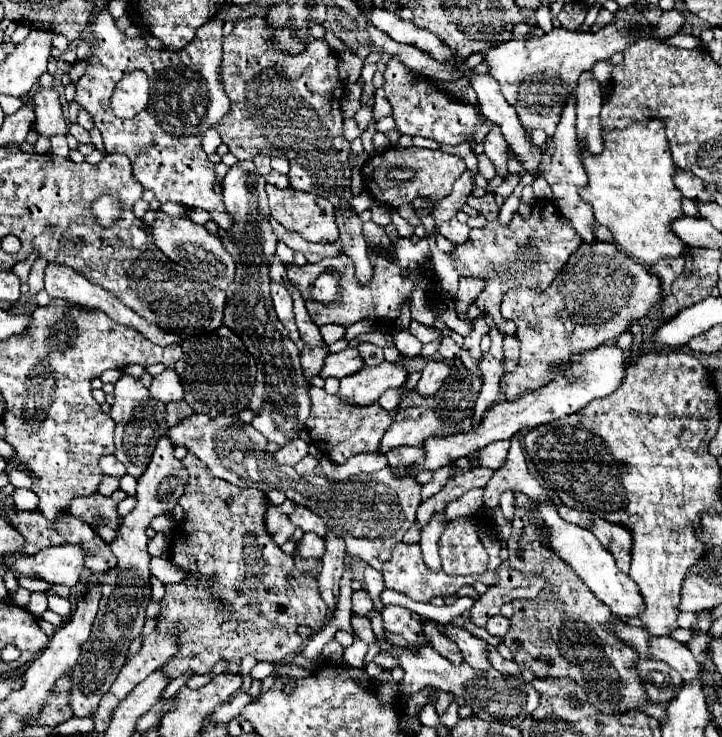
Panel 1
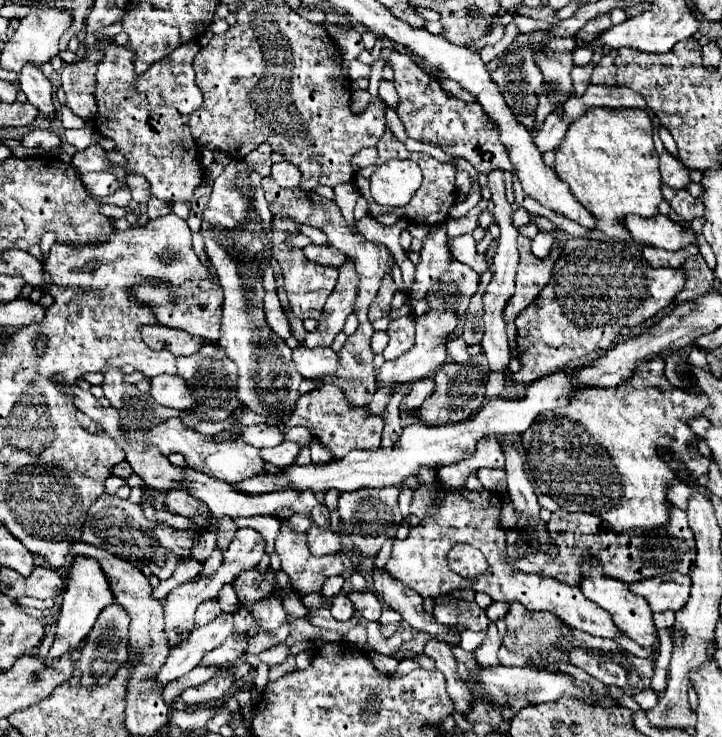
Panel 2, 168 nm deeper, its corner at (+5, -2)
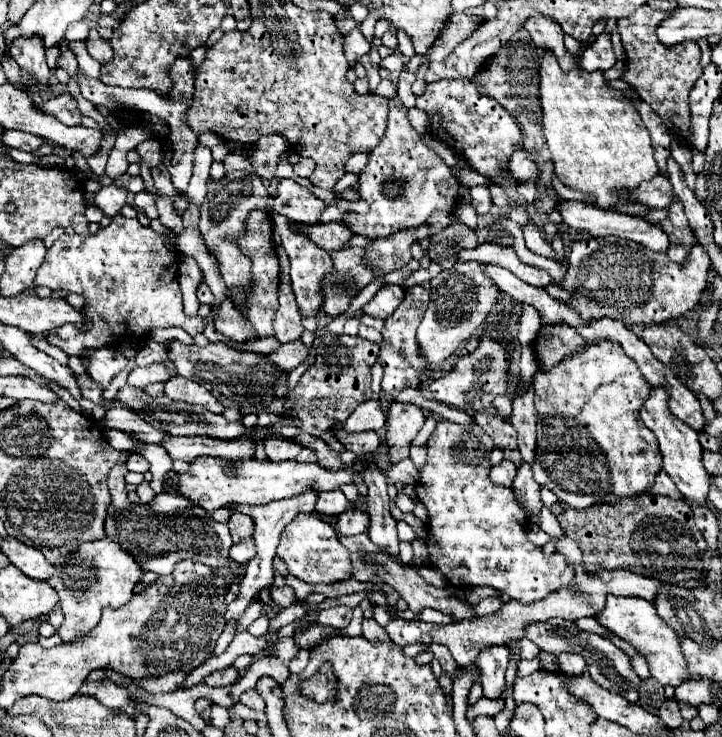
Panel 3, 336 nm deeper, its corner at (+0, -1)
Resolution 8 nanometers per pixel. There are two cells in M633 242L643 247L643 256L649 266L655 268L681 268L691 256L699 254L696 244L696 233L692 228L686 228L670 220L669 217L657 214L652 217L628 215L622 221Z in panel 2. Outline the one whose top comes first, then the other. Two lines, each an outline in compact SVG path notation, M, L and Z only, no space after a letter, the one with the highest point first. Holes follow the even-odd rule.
M662 214L647 218L628 215L622 222L633 242L643 248L677 251L688 247L697 239L692 228L683 227Z
M696 242L677 251L643 248L645 262L655 268L681 268L691 256L699 254Z

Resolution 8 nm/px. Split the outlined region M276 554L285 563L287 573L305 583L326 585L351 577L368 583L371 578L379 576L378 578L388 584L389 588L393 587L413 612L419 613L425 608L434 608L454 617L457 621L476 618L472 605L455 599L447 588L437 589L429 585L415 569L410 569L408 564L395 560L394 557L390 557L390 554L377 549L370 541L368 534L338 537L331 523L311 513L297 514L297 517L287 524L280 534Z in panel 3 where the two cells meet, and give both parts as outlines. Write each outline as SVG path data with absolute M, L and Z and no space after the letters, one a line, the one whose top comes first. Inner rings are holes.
M311 513L297 514L280 534L276 554L285 563L287 573L309 584L333 584L352 577L350 552L341 544L331 523Z
M362 533L355 536L338 537L341 544L347 548L350 552L350 559L352 563L352 577L355 580L368 583L371 578L379 576L378 578L384 583L388 584L388 587L393 587L395 592L399 594L399 597L407 603L409 610L419 613L419 611L425 608L434 608L441 611L443 614L454 617L457 621L472 620L476 618L474 607L469 605L465 601L455 599L450 595L448 589L437 589L434 586L429 585L415 569L410 569L408 564L402 563L400 560L395 560L394 557L390 557L390 554L386 554L377 549L370 541L368 534Z

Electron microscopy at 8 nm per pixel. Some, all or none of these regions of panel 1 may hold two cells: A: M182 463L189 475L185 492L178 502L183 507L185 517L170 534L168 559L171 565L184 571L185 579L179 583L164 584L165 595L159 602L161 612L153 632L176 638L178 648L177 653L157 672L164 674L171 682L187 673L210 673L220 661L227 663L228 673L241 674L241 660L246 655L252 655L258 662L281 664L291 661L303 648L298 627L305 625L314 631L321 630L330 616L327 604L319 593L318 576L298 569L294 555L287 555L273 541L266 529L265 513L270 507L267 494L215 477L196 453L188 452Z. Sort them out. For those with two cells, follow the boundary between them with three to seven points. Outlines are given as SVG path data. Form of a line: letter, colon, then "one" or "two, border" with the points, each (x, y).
A: one

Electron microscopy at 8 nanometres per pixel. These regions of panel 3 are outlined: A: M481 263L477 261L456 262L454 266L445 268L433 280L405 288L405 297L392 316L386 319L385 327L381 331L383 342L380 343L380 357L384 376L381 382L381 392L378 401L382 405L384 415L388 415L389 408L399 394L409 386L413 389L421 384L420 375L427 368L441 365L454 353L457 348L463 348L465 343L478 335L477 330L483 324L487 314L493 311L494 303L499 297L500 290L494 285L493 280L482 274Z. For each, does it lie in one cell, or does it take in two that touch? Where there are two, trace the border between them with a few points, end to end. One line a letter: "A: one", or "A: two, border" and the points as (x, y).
A: two, border (430, 281), (428, 302), (415, 333), (417, 354), (427, 367)

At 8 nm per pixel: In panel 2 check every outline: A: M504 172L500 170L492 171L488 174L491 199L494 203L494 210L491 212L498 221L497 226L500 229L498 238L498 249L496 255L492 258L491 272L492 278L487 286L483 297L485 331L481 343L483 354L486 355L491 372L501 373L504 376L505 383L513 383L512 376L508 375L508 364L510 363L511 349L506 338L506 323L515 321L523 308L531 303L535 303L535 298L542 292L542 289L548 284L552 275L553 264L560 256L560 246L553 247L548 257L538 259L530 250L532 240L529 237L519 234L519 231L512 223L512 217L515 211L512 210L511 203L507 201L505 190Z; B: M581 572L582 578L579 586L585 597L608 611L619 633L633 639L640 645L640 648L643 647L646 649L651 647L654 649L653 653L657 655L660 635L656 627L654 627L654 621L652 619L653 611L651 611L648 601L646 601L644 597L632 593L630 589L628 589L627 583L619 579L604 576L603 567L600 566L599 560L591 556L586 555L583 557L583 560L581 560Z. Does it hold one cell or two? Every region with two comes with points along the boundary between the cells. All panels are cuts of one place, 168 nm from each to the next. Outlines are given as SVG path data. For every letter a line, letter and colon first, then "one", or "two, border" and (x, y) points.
A: two, border (519, 234), (514, 293), (503, 309), (503, 318), (506, 322)
B: one

